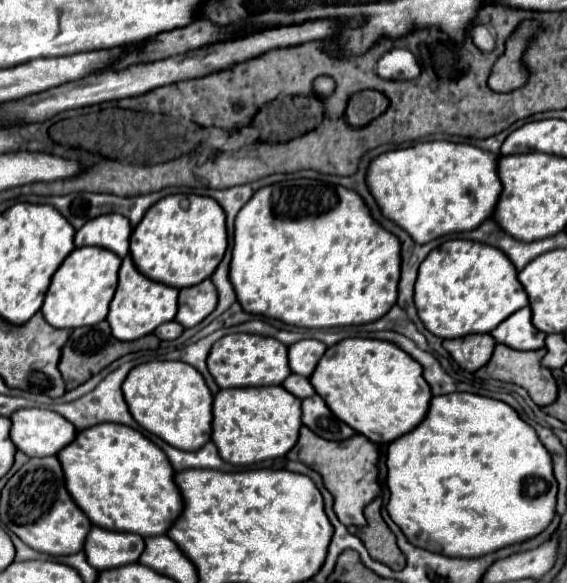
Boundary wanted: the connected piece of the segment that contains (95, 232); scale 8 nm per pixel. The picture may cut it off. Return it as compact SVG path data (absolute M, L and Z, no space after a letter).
M105 214L87 222L75 234L75 246L99 246L115 252L119 258L125 258L129 254L129 236L131 226L125 216Z

